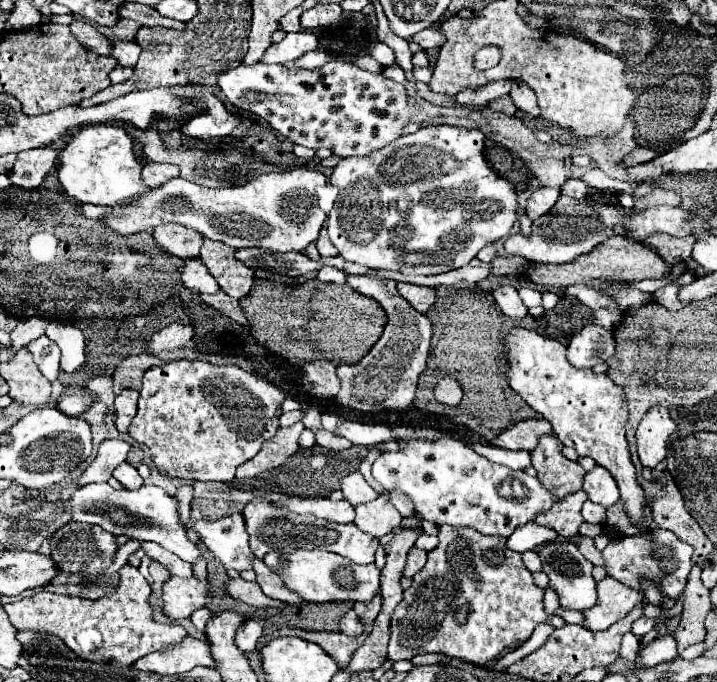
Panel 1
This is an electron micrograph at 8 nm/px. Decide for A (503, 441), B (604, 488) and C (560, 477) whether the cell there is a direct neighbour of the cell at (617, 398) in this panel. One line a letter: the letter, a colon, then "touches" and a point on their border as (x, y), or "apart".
A: touches (547, 421)
B: touches (613, 478)
C: touches (559, 438)

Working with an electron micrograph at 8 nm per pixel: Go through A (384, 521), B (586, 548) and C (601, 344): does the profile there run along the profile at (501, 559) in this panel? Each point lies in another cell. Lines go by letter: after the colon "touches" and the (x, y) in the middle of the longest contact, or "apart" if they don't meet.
A: apart
B: apart
C: apart

